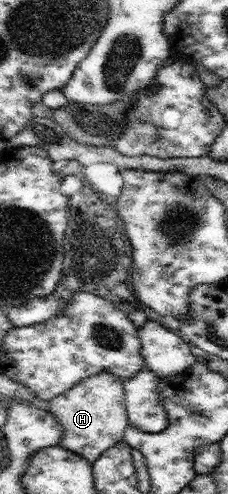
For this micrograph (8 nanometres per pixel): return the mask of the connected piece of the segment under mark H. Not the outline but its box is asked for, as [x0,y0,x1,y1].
[46,373,129,465]

